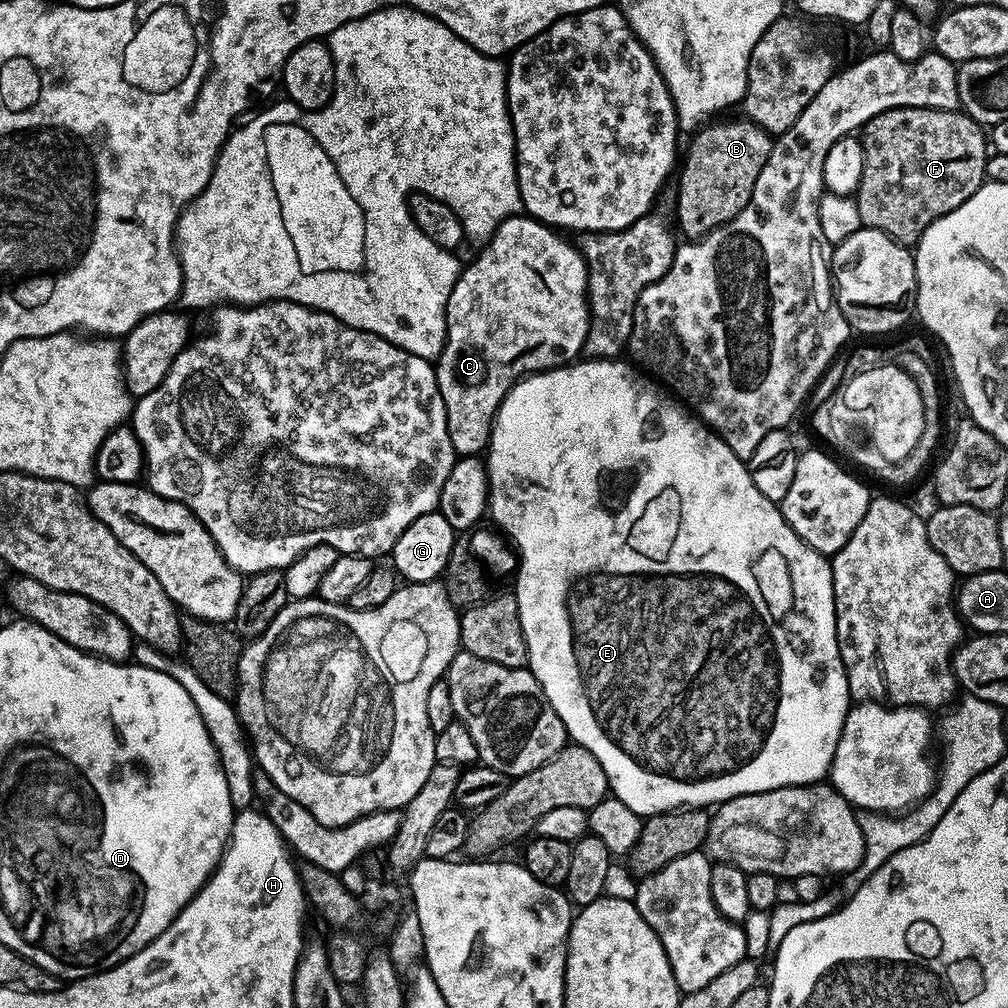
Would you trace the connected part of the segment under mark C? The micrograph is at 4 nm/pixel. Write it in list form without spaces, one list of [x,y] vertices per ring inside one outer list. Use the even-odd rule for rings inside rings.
[[[517,214],[500,223],[500,228],[483,245],[480,257],[472,265],[461,271],[458,282],[448,299],[446,305],[446,322],[448,323],[448,337],[444,340],[444,348],[439,354],[438,363],[435,365],[438,390],[444,399],[446,414],[448,415],[448,429],[450,430],[450,442],[454,446],[457,457],[474,456],[483,453],[488,447],[488,439],[492,433],[492,422],[496,418],[496,411],[500,403],[506,398],[512,385],[525,374],[533,372],[547,372],[549,368],[559,368],[571,364],[584,351],[584,343],[588,337],[588,327],[592,321],[590,305],[588,302],[588,264],[584,261],[583,251],[576,248],[568,240],[563,240],[557,229],[533,220],[527,214]]]

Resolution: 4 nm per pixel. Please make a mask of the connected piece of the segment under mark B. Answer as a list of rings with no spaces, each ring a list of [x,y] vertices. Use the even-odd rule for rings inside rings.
[[[747,118],[739,119],[733,124],[709,123],[693,135],[697,136],[678,172],[680,193],[676,196],[676,216],[685,237],[699,238],[719,224],[729,224],[750,202],[754,182],[770,158],[774,140],[767,129]]]

